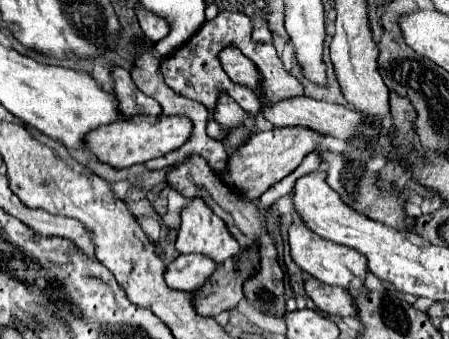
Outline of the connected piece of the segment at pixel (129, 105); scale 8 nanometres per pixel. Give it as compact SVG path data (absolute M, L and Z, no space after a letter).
M116 66L110 70L110 76L114 80L114 92L120 100L120 112L124 116L138 116L138 114L160 114L160 106L156 100L140 94L140 90L134 86L128 70Z

